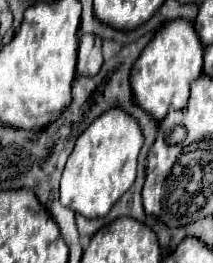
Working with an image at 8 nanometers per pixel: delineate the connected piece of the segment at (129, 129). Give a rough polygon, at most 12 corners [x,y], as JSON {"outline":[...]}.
{"outline":[[118,107],[82,131],[60,203],[104,217],[132,187],[138,121]]}

